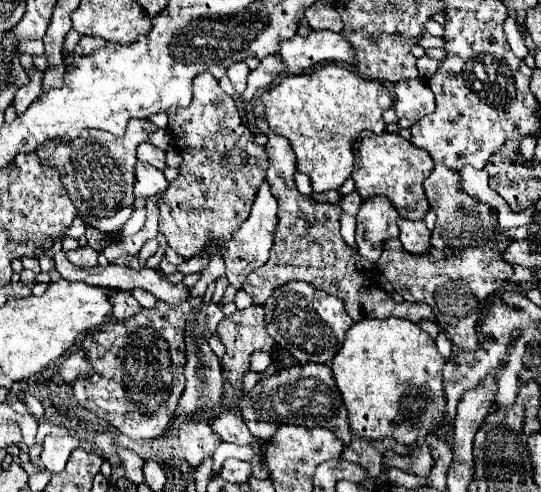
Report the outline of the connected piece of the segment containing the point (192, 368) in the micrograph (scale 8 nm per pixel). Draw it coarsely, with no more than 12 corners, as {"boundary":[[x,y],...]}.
{"boundary":[[201,301],[187,317],[187,387],[175,415],[223,399],[209,347],[223,311]]}

